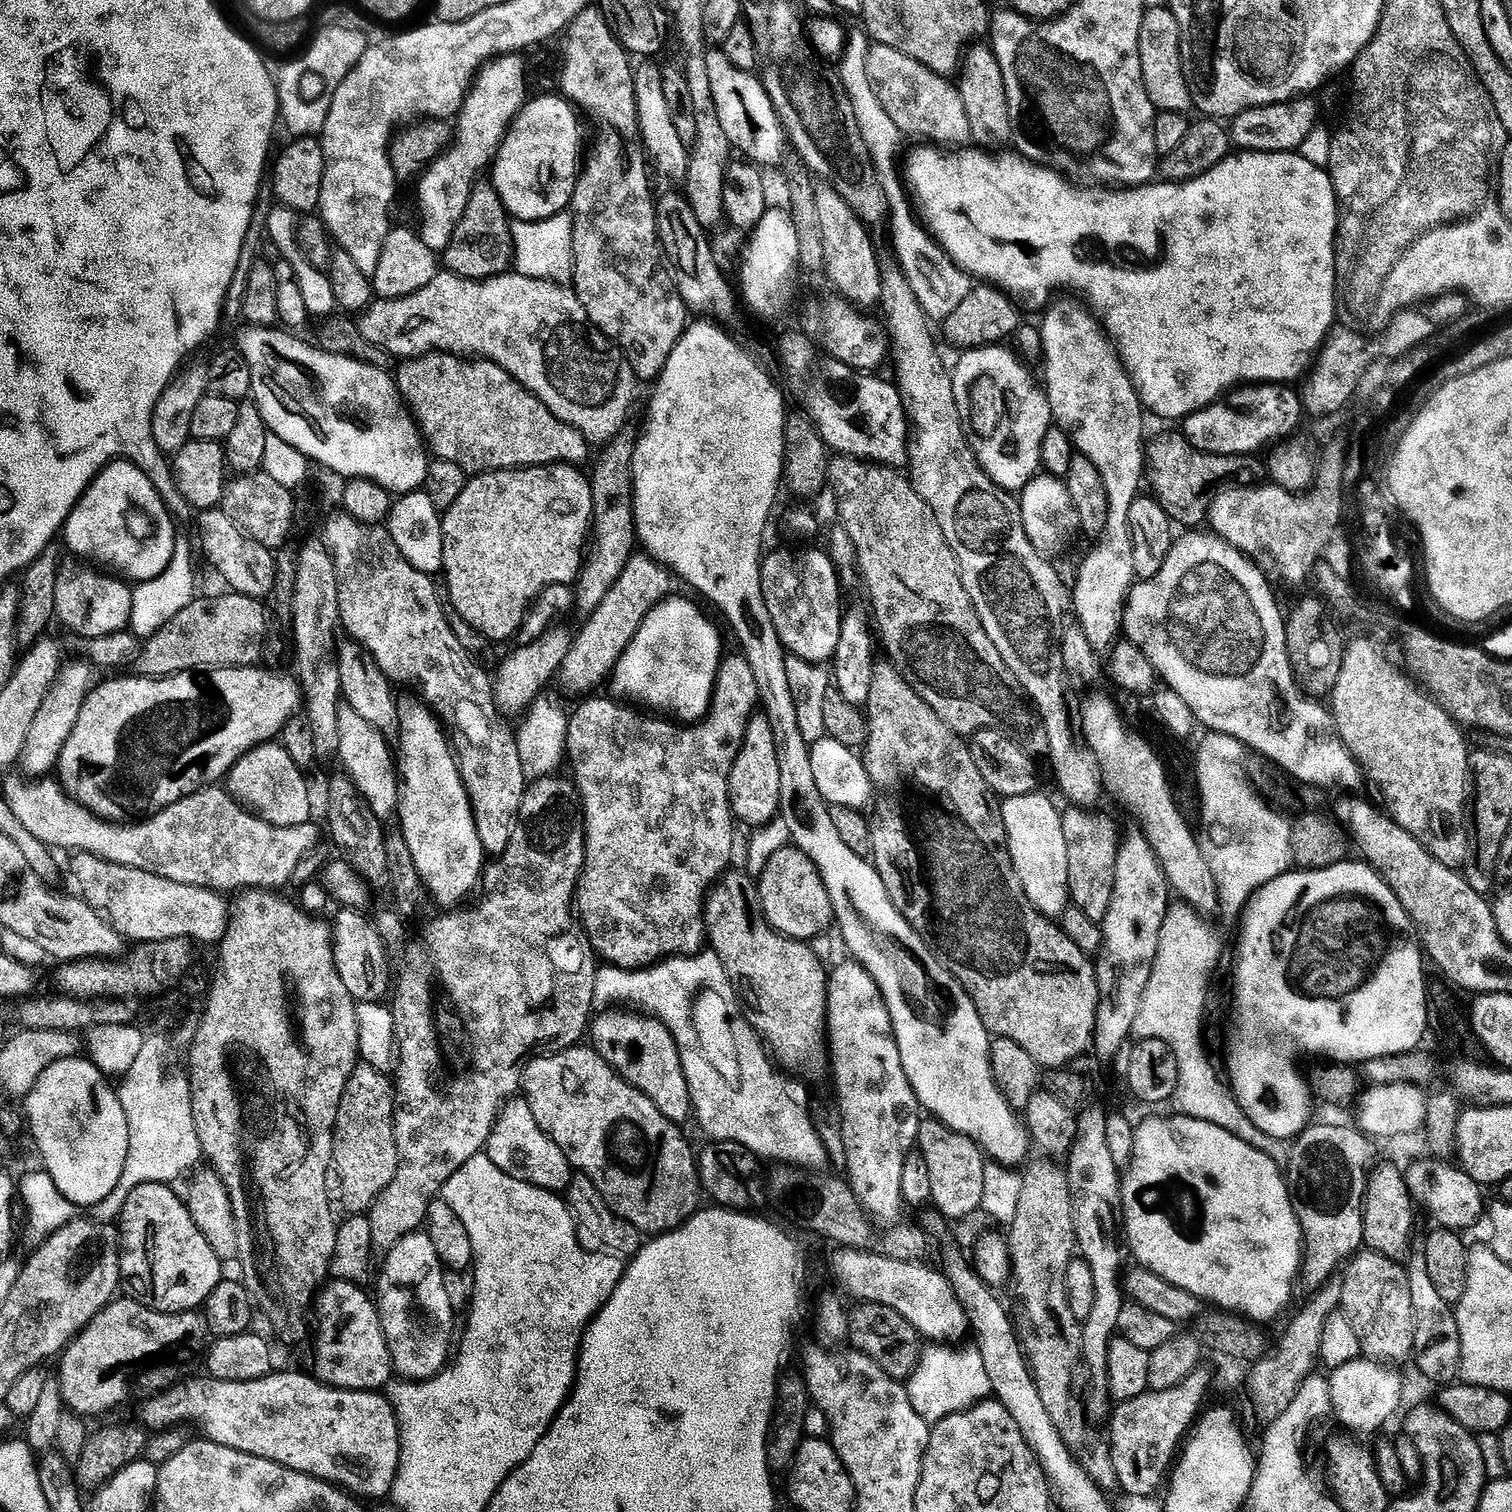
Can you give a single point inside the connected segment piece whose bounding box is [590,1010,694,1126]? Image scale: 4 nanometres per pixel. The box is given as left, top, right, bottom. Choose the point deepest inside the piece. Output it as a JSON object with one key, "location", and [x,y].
{"location":[641,1050]}

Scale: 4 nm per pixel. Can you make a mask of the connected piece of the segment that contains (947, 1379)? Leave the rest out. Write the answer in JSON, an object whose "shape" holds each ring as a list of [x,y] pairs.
{"shape":[[[928,1346],[920,1358],[920,1365],[916,1371],[907,1377],[906,1387],[914,1402],[914,1410],[920,1412],[922,1417],[930,1426],[935,1426],[938,1421],[945,1420],[955,1412],[965,1412],[967,1408],[974,1408],[981,1400],[987,1400],[993,1395],[990,1374],[986,1370],[986,1362],[982,1354],[975,1347],[960,1348],[964,1346]]]}

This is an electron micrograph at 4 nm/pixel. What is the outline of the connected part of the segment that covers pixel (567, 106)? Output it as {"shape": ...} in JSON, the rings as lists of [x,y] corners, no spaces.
{"shape":[[[556,94],[556,96],[540,96],[537,100],[536,97],[529,99],[524,109],[522,109],[519,119],[516,120],[514,127],[508,133],[504,143],[501,145],[500,154],[496,157],[494,167],[490,172],[490,180],[494,185],[496,192],[499,193],[502,198],[504,207],[508,209],[509,213],[511,213],[517,221],[540,221],[550,219],[552,216],[563,213],[565,209],[571,205],[572,196],[576,193],[576,181],[580,179],[582,173],[582,163],[580,164],[580,147],[584,144],[584,132],[580,129],[580,116],[578,113],[580,112],[574,107],[572,101],[565,99],[564,96],[560,94]]]}

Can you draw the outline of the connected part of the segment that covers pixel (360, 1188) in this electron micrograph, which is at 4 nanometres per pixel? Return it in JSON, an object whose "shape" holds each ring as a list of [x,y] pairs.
{"shape":[[[357,1063],[343,1107],[334,1164],[338,1172],[340,1168],[345,1194],[356,1203],[355,1211],[360,1214],[367,1213],[400,1175],[402,1144],[398,1136],[396,1140],[398,1088],[393,1077],[391,1080],[388,1076],[374,1064]]]}

